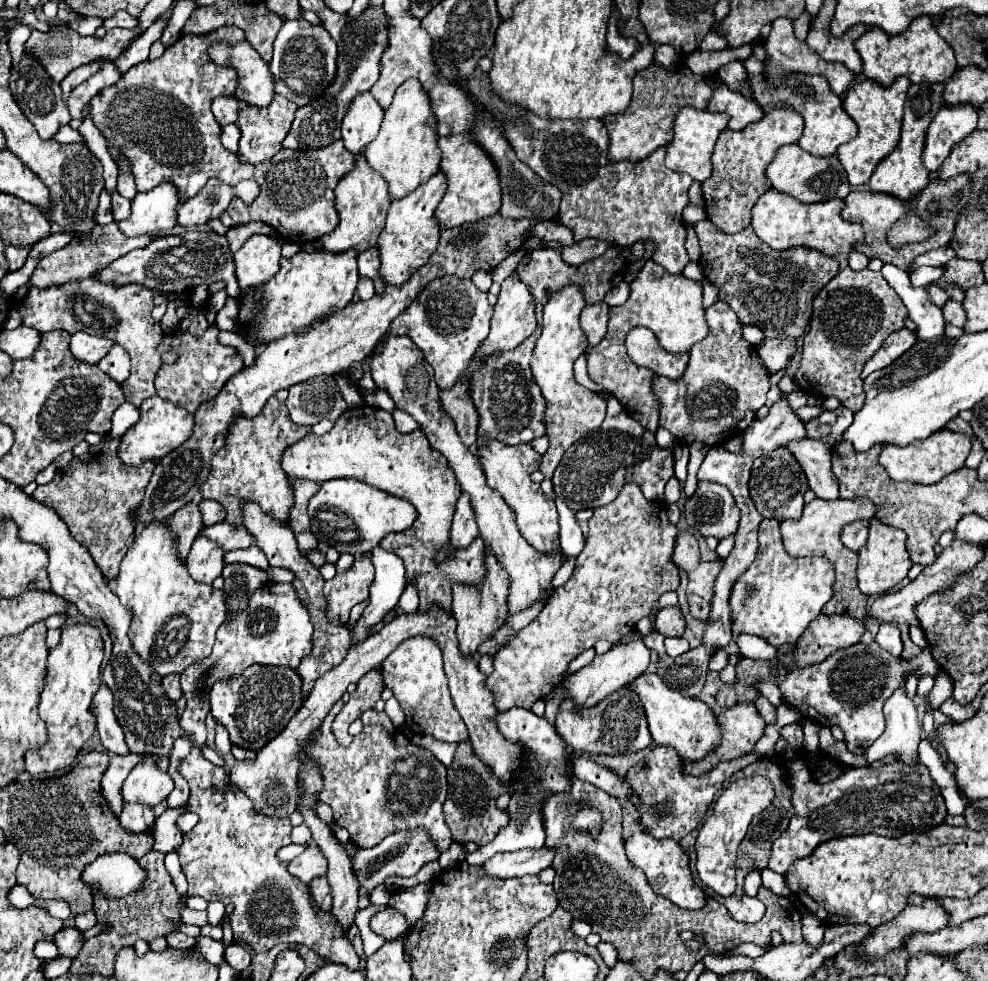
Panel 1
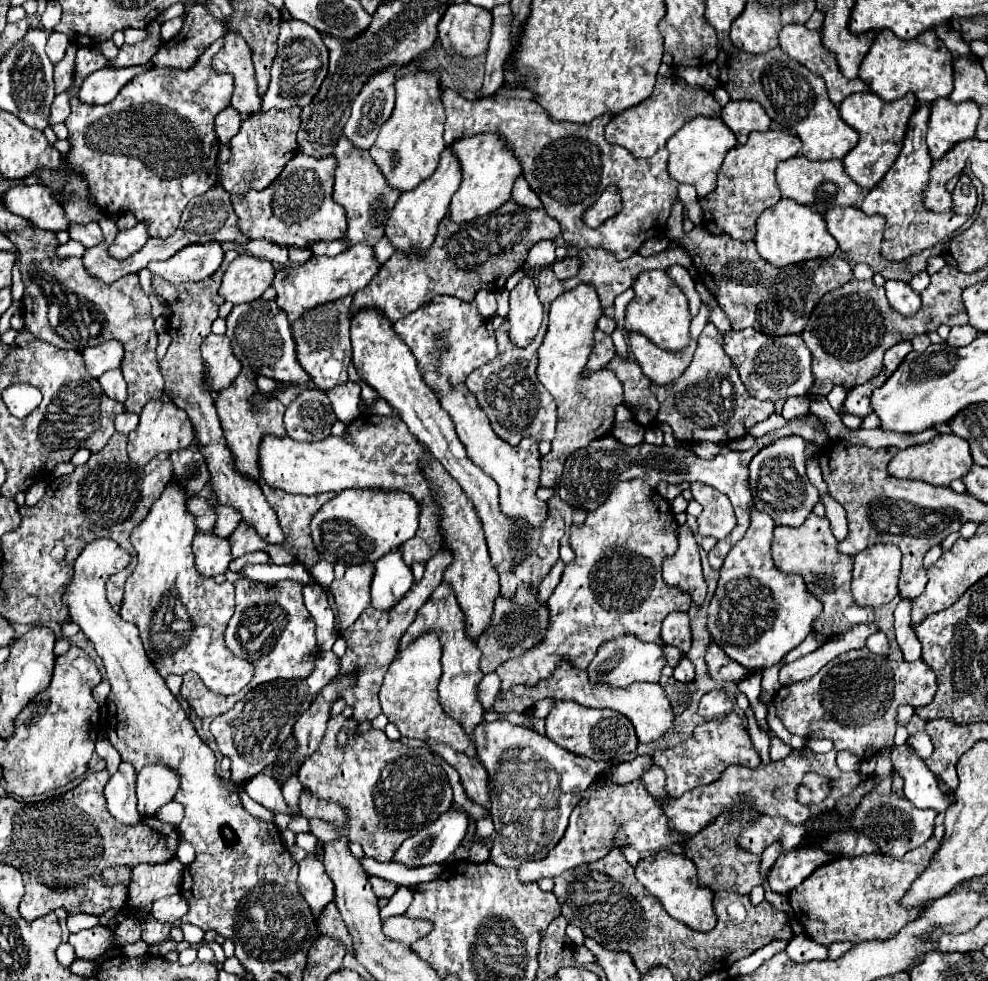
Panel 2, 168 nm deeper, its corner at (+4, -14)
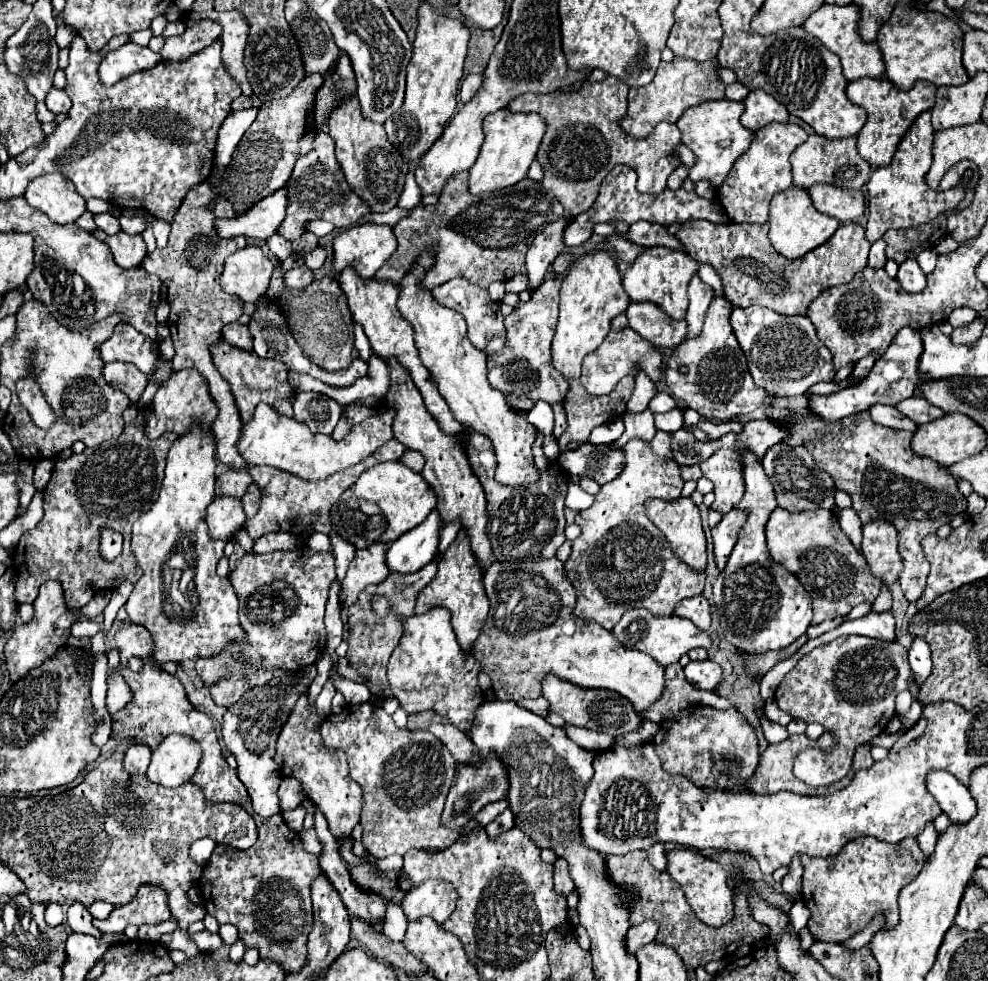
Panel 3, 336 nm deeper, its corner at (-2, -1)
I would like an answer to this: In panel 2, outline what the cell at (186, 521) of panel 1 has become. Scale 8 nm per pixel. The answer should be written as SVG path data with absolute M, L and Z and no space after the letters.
M199 495L191 497L187 501L187 511L195 517L195 525L197 525L199 533L213 529L213 511L215 511L215 507L209 505L207 499L203 499Z

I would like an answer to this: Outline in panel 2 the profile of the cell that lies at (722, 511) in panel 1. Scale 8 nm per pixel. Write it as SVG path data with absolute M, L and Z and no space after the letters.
M691 483L691 493L693 499L703 505L703 511L697 517L699 535L715 537L717 541L725 539L735 527L735 513L729 497L703 483Z

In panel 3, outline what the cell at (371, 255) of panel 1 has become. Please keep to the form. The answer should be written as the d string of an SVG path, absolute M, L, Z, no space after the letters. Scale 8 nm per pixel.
M409 172L407 180L405 180L405 188L403 188L401 198L399 198L399 206L401 208L413 208L419 202L421 202L421 188L415 182L415 176Z

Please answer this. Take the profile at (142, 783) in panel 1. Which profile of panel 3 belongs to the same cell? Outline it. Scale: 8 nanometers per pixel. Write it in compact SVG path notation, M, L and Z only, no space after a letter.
M181 734L167 736L155 750L147 770L151 782L177 788L191 780L201 762L201 746Z

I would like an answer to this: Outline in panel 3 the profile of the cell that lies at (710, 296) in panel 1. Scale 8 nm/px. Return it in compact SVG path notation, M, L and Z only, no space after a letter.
M631 302L625 310L629 326L657 348L671 348L685 342L687 322L671 320L653 302Z

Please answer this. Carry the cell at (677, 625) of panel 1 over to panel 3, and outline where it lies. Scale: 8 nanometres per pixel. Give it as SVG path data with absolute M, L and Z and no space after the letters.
M703 594L679 602L679 606L675 608L675 614L689 618L701 630L707 630L711 626L711 606L709 606L709 600Z

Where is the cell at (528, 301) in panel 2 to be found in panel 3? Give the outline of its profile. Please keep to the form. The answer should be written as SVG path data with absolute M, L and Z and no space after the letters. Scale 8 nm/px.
M559 218L549 224L531 244L527 252L527 270L529 270L529 288L537 288L543 282L543 276L551 262L563 252L563 230L571 222L571 218Z

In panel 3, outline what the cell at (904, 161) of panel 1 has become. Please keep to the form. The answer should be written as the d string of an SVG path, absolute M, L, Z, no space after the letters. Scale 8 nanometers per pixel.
M923 112L915 124L907 130L903 140L897 146L897 152L891 160L889 166L885 168L875 168L869 182L869 198L867 198L867 226L865 234L869 242L879 240L889 228L907 228L907 226L921 226L931 220L935 220L941 212L949 210L953 212L959 202L965 198L965 187L972 175L972 170L964 173L963 182L955 187L943 192L929 190L925 184L925 172L931 166L931 146L933 146L933 126L931 126L931 112Z

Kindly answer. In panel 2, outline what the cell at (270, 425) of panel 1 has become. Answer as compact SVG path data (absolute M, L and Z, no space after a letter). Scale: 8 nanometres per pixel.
M243 367L239 377L227 387L221 389L215 395L215 409L221 421L221 429L227 441L227 447L233 455L233 463L235 469L241 471L241 475L245 475L247 479L255 479L257 483L261 481L261 469L259 469L259 445L263 441L265 435L275 435L275 437L283 437L285 435L285 425L283 425L283 413L285 407L279 403L279 399L271 399L269 403L265 403L265 407L259 407L257 411L253 411L247 403L247 395L257 393L259 389L255 387L255 373L249 371L249 367Z

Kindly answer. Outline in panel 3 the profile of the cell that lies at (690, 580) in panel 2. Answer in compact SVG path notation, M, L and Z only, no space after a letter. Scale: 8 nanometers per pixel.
M649 498L645 502L645 514L651 518L651 522L665 534L669 546L673 552L693 566L695 570L705 570L707 563L706 537L702 526L699 508L691 502L691 498L677 498L677 500L661 500L661 498Z

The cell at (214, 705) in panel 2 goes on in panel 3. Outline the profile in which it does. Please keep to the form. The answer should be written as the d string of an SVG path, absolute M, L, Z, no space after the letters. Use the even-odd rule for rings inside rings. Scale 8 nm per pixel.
M307 546L305 550L277 550L269 554L245 554L241 560L235 562L235 568L229 574L229 582L239 598L239 622L241 628L247 632L247 639L240 644L231 643L228 648L211 658L197 660L197 674L205 682L205 686L215 684L215 680L224 678L227 674L242 673L243 676L252 674L259 666L285 666L289 670L301 670L305 666L315 664L319 654L325 650L327 634L325 634L325 604L329 598L329 586L335 580L335 564L331 552L311 552ZM249 658L250 663L243 663L242 659ZM229 672L229 673L228 673Z

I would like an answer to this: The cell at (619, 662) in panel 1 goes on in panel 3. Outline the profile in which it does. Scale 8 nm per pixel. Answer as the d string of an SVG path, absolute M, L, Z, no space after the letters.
M631 608L631 610L627 610L621 616L621 620L615 624L613 632L625 646L631 646L635 650L643 650L645 654L649 654L661 666L669 666L673 662L679 662L679 658L683 654L687 654L689 650L693 650L693 648L709 650L711 644L713 644L711 636L705 630L699 630L687 618L681 618L681 616L675 616L675 614L657 618L647 608Z

